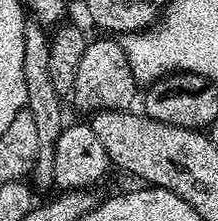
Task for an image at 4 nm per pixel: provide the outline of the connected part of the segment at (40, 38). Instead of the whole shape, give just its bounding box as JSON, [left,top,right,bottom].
[23,20,65,187]

